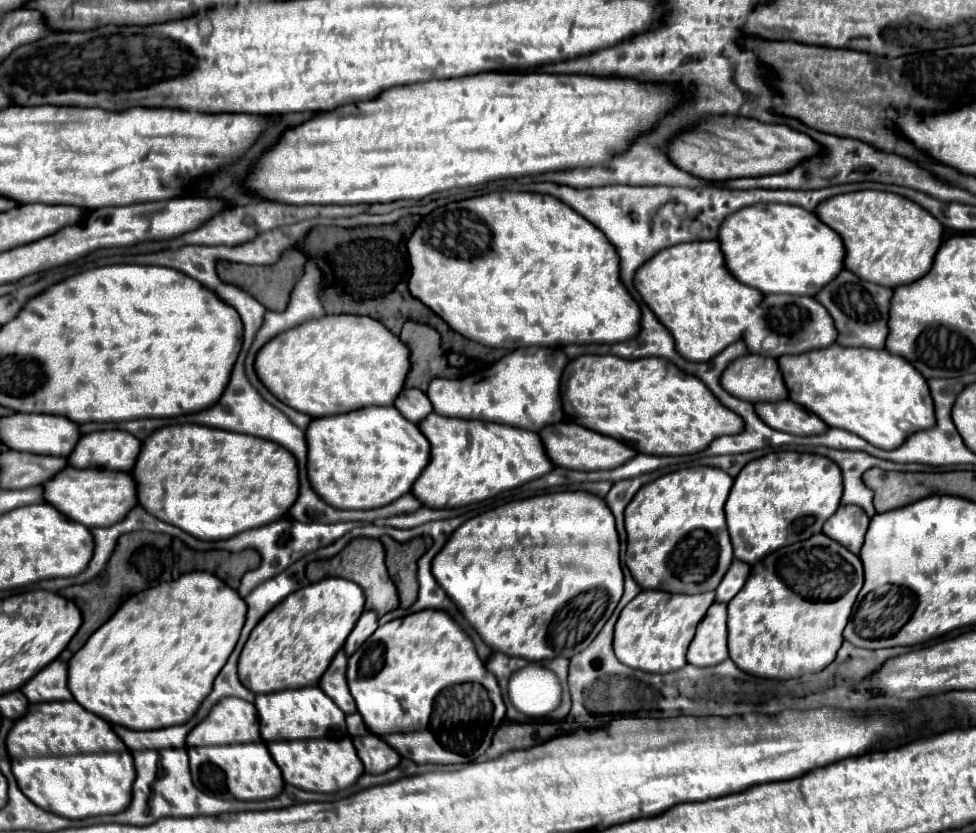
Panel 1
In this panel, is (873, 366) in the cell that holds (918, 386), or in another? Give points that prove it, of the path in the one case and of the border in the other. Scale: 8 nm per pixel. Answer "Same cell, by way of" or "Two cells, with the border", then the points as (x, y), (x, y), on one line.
Same cell, by way of (918, 387), (877, 391)

